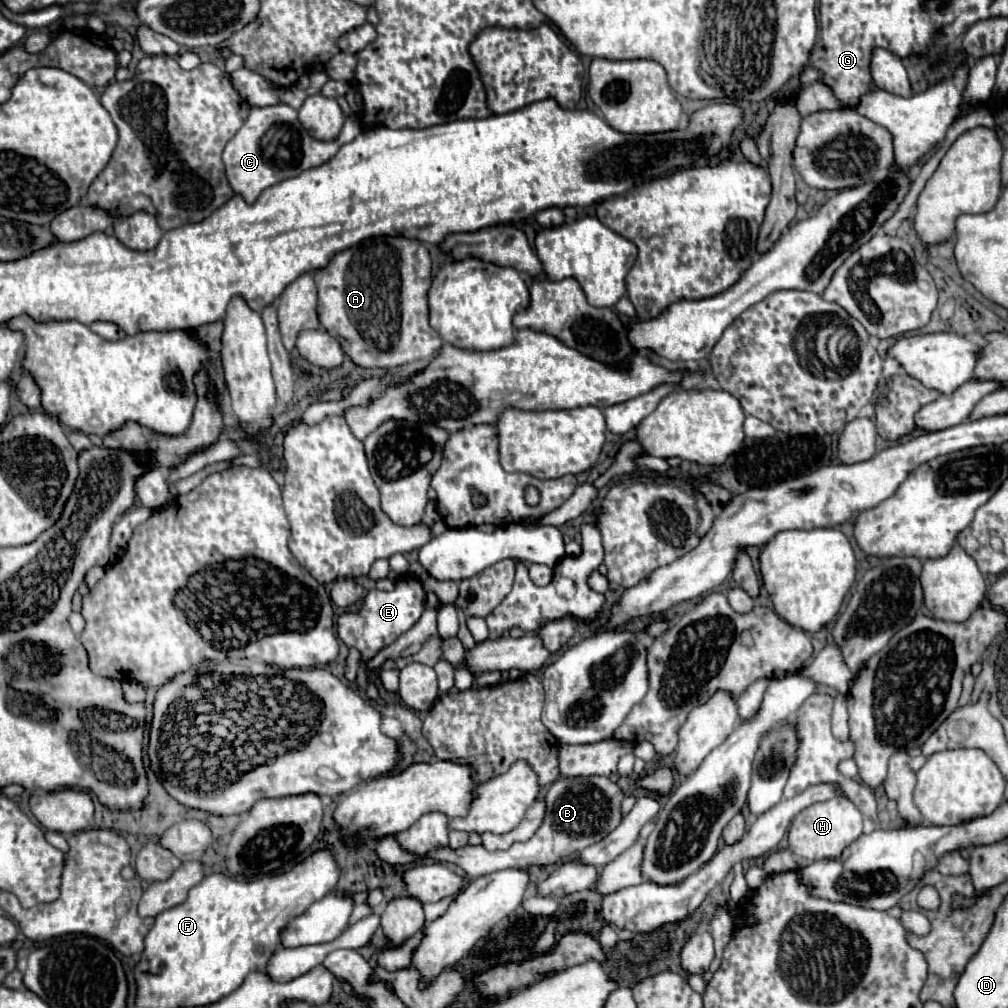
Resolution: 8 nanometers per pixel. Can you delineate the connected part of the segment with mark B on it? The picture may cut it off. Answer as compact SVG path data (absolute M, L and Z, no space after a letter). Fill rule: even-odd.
M589 776L589 778L559 778L555 780L547 794L543 796L543 802L547 806L543 824L535 832L533 838L527 842L517 842L509 850L497 850L487 852L481 844L479 846L465 846L453 852L451 848L437 848L427 854L427 858L451 862L459 866L471 880L499 872L505 868L531 868L531 866L547 866L555 864L559 860L565 860L587 846L599 842L605 838L607 832L615 830L623 818L621 814L621 800L623 790L617 786L613 778L607 776Z

